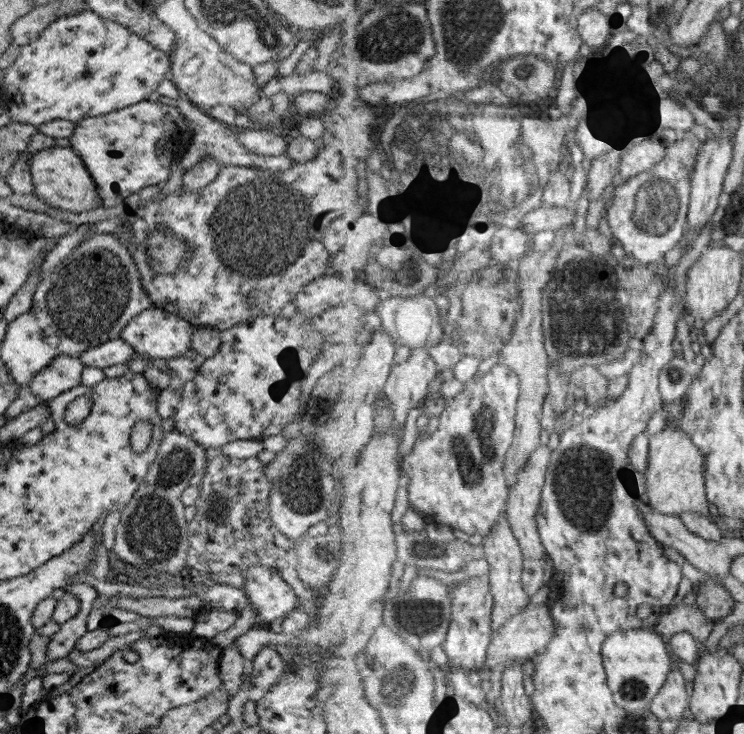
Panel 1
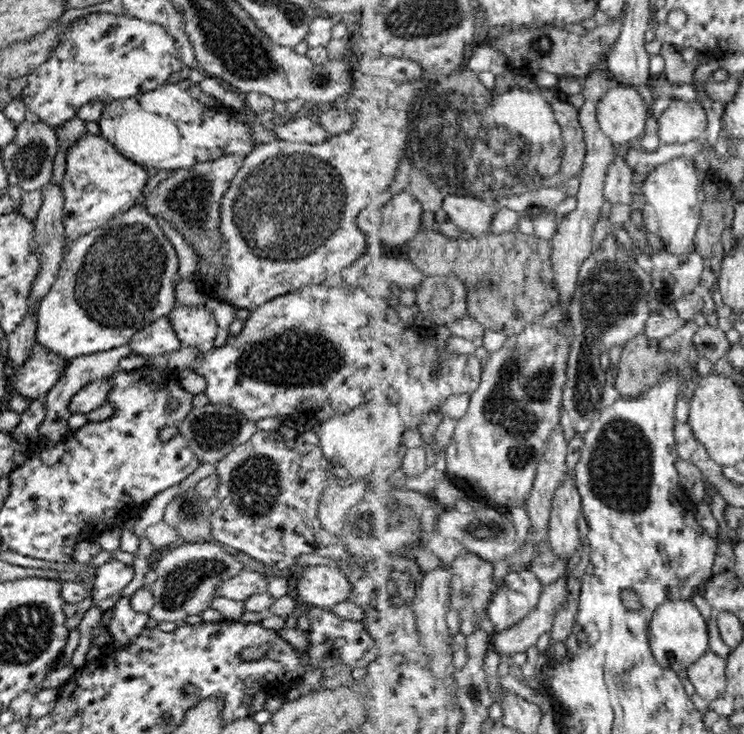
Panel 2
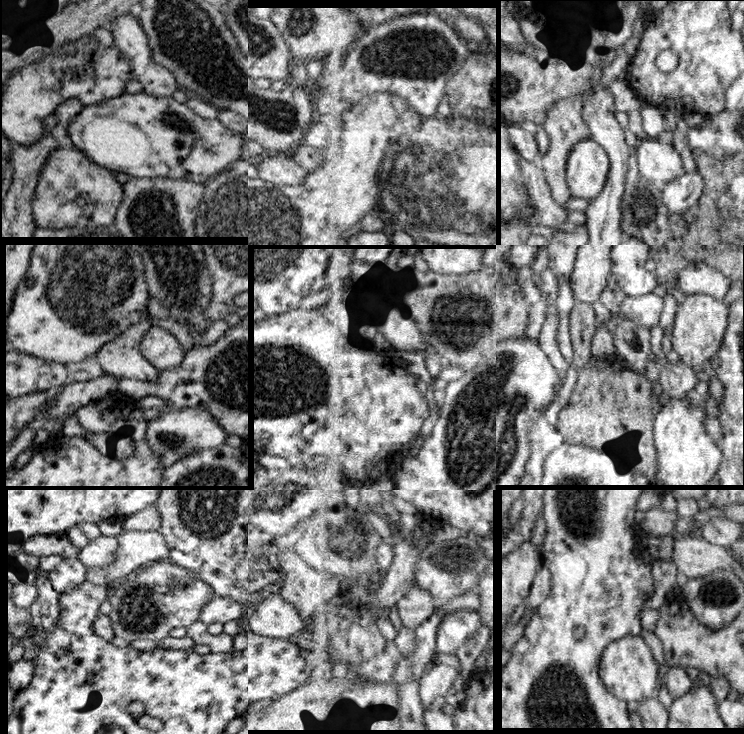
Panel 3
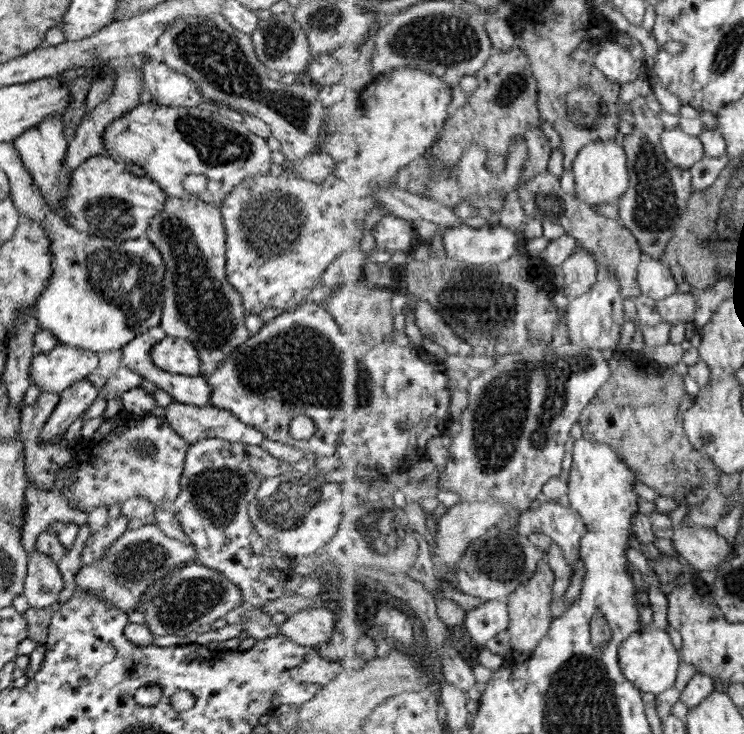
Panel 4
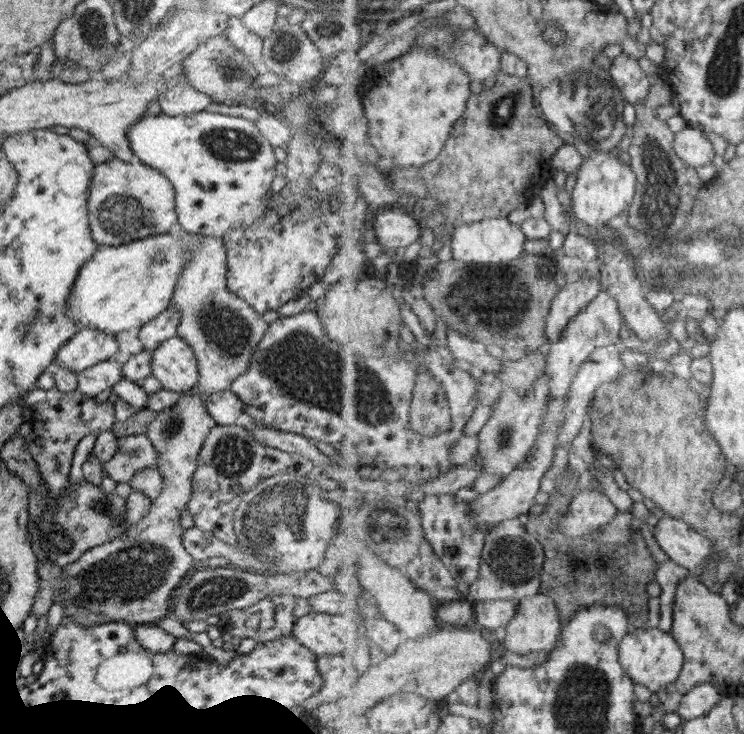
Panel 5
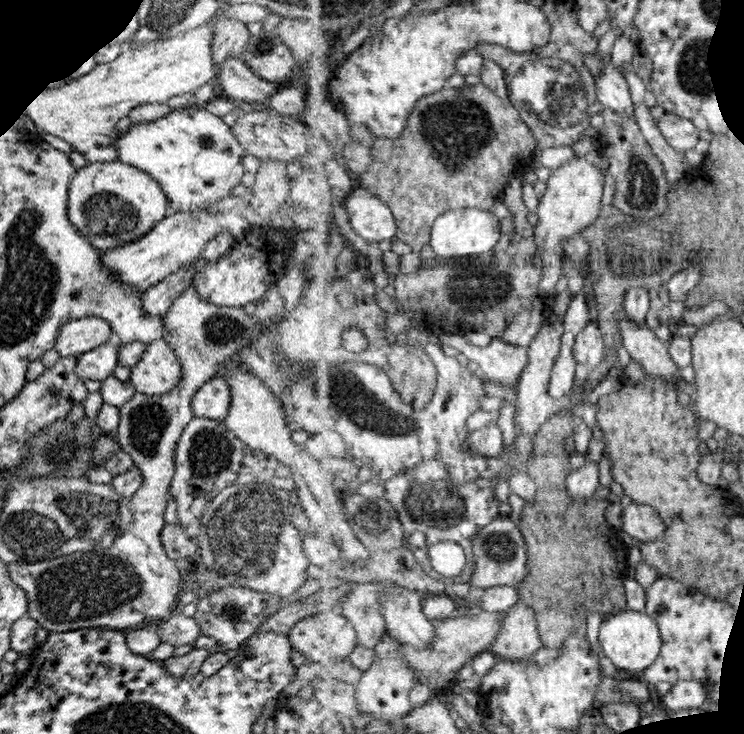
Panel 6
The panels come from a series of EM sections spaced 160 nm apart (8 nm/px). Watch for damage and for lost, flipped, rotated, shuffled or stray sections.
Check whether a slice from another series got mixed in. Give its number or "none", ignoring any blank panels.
none

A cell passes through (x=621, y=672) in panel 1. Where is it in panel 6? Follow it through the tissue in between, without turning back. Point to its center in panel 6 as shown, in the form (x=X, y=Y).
(x=632, y=640)

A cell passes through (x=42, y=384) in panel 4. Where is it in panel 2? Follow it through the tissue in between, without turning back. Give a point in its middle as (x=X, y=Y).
(x=33, y=379)

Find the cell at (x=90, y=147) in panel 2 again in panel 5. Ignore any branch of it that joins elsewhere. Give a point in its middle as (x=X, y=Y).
(x=127, y=201)

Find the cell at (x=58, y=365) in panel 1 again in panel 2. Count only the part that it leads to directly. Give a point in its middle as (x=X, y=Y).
(x=81, y=371)

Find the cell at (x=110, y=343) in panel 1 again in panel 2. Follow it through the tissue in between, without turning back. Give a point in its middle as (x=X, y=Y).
(x=157, y=339)

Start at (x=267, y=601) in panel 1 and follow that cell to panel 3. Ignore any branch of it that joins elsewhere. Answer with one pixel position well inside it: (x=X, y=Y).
(x=275, y=618)

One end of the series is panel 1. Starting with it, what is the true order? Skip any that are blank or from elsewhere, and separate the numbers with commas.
1, 2, 3, 4, 5, 6

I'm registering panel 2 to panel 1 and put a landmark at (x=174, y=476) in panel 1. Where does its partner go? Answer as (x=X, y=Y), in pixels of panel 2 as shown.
(x=205, y=458)

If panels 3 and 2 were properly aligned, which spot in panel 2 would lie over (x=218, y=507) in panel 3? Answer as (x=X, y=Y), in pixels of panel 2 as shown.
(x=264, y=484)

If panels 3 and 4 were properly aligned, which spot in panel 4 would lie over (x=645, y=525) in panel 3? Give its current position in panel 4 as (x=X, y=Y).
(x=661, y=520)

